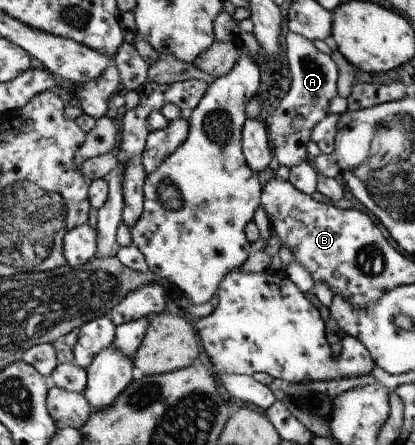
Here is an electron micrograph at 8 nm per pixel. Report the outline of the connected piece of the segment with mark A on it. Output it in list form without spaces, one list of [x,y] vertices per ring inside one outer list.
[[[294,32],[287,33],[285,39],[287,40],[285,55],[292,81],[288,93],[284,95],[279,107],[273,113],[267,129],[275,166],[286,166],[291,169],[303,161],[311,165],[314,162],[313,158],[307,156],[306,146],[311,140],[311,131],[315,125],[328,116],[329,101],[338,97],[336,89],[338,67],[331,57],[317,49],[311,40]]]

